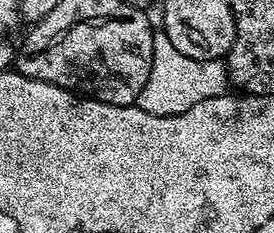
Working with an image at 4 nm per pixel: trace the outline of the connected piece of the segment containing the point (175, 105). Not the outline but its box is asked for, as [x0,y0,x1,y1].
[136,30,229,116]

